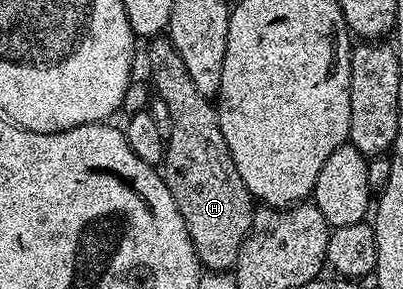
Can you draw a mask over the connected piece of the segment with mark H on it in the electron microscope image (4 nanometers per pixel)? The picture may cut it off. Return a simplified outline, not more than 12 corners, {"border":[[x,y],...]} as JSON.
{"border":[[170,37],[147,66],[161,173],[200,267],[230,271],[257,209]]}

